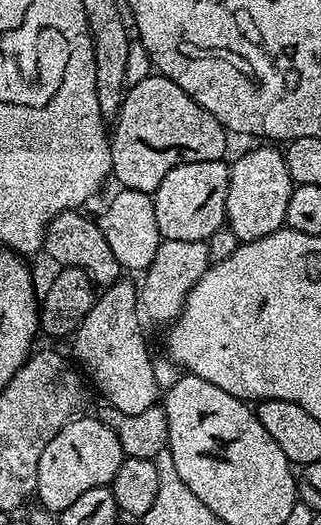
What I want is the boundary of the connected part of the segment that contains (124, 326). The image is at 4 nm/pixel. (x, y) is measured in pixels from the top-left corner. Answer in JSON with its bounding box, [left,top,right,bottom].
[73,280,160,414]

